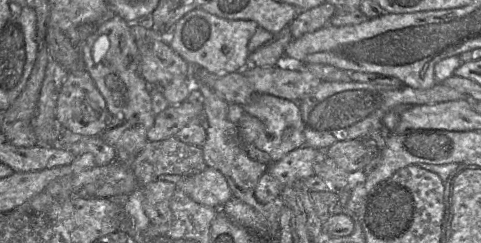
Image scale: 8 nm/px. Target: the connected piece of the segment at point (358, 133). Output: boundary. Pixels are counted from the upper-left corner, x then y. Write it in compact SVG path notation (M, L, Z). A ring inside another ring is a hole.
M355 81L321 82L298 102L304 124L306 145L326 150L337 142L364 139L383 123L384 116L398 105L429 105L465 99L457 90L437 83L430 89L415 89L406 85L391 87Z

